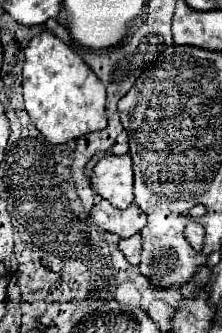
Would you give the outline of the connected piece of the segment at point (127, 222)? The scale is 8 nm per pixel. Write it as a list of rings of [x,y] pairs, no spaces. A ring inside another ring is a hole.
[[[101,200],[93,206],[91,218],[95,218],[99,228],[117,234],[119,238],[129,238],[143,230],[143,226],[147,224],[147,218],[139,210],[139,206],[133,204],[127,210],[115,210],[107,200]]]

